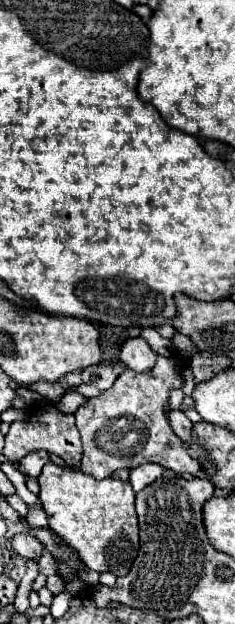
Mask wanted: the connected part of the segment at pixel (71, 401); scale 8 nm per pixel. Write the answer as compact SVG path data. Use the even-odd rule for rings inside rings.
M69 392L69 394L65 394L55 406L61 410L61 412L67 412L67 414L71 414L71 412L75 412L79 406L83 406L83 402L85 402L87 398L83 396L83 394L77 394L77 392Z

